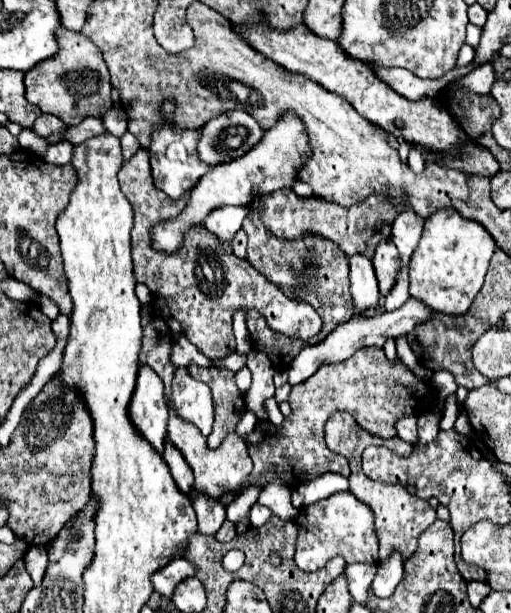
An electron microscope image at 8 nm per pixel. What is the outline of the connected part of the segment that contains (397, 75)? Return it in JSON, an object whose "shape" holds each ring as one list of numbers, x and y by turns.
{"shape":[[471,62,465,67,454,68,446,73,440,79,432,81,432,79,420,79,416,77,414,73,410,73,408,69,378,69,376,75,386,83,390,85,396,93,400,93,402,97,410,99,410,101,420,101,424,97,428,99,434,99,438,95,438,91,441,91,451,83,452,81,461,78,474,69,474,62]]}

